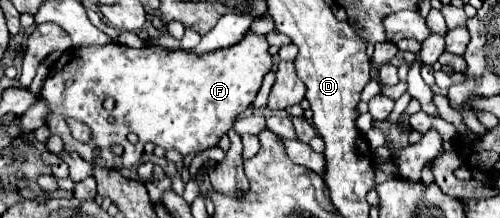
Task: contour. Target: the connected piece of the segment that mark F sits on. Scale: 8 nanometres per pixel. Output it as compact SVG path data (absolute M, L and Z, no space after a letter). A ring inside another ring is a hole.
M248 32L238 44L216 50L210 54L194 54L186 50L166 50L160 46L144 46L144 48L130 48L124 44L104 44L104 46L84 46L84 48L70 48L66 50L54 66L50 66L50 76L44 80L44 86L40 90L40 98L46 100L50 114L46 116L46 126L52 136L60 136L64 142L64 152L78 152L82 160L106 166L110 170L122 170L122 168L134 168L140 166L144 156L144 144L154 142L156 146L162 146L164 150L176 150L182 156L202 152L210 146L214 146L236 120L238 114L242 114L252 100L256 98L264 74L268 74L272 68L272 56L268 54L268 42L264 36L256 36ZM64 82L72 82L70 88L64 88ZM112 96L116 100L114 110L104 108L104 98ZM66 118L74 118L78 122L84 122L90 128L90 140L78 142L72 136L72 130L66 122ZM134 132L138 136L138 144L128 142L128 134ZM120 144L124 148L122 156L116 156L112 152L112 146ZM100 146L102 154L94 156L92 148Z

